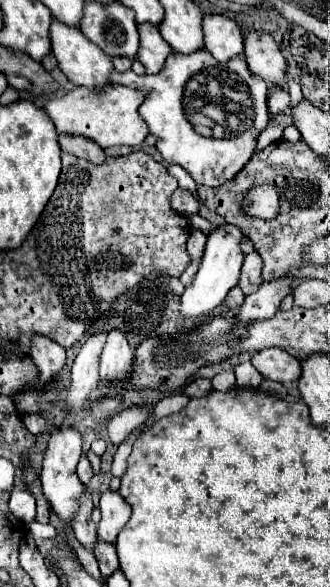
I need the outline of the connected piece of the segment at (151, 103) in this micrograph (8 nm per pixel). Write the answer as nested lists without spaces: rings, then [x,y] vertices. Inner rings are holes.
[[[197,49],[187,55],[173,51],[157,75],[139,77],[131,69],[125,73],[117,73],[117,69],[113,69],[109,81],[147,93],[147,99],[139,107],[139,113],[149,125],[149,131],[159,139],[159,153],[167,163],[177,163],[187,169],[197,185],[221,187],[245,167],[255,151],[255,145],[257,149],[261,149],[281,139],[283,129],[293,125],[289,113],[281,113],[269,119],[269,87],[261,77],[251,73],[245,55],[237,55],[225,63],[219,63],[207,49]],[[215,99],[223,99],[229,113],[229,121],[223,127],[223,135],[219,139],[215,135],[199,133],[199,129],[191,123],[191,115],[201,111],[207,103]]]

